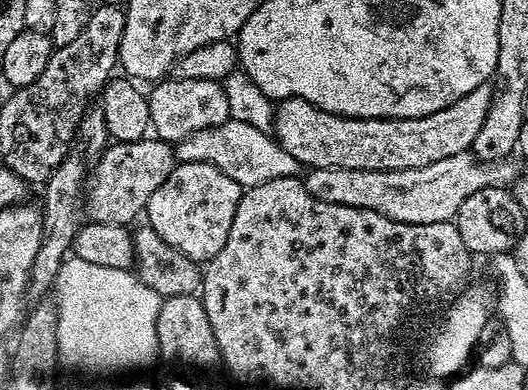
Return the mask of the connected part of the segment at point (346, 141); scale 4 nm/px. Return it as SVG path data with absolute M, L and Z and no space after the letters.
M491 84L479 85L470 95L462 95L450 107L434 111L425 117L398 119L397 117L343 117L341 113L328 113L306 99L291 97L279 102L274 109L274 138L290 153L302 167L321 169L357 169L358 171L404 171L414 167L426 167L426 163L438 163L449 155L467 153L474 143L474 135L486 120L486 113L492 106L494 89Z

